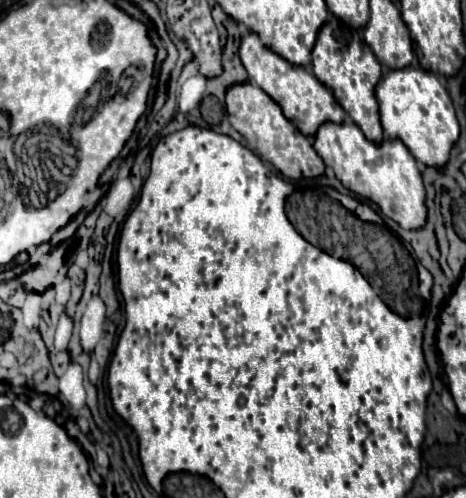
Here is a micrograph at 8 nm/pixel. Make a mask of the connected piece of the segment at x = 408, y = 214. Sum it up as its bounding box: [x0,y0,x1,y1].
[314,121,428,229]

